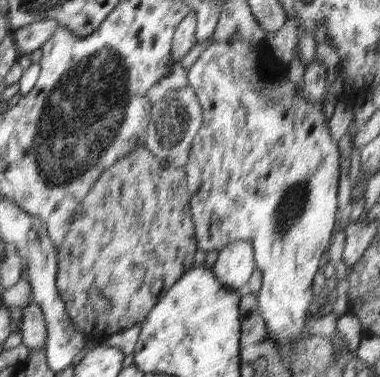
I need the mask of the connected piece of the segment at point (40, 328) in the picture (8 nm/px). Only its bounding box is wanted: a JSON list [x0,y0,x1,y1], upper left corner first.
[19,301,47,352]

